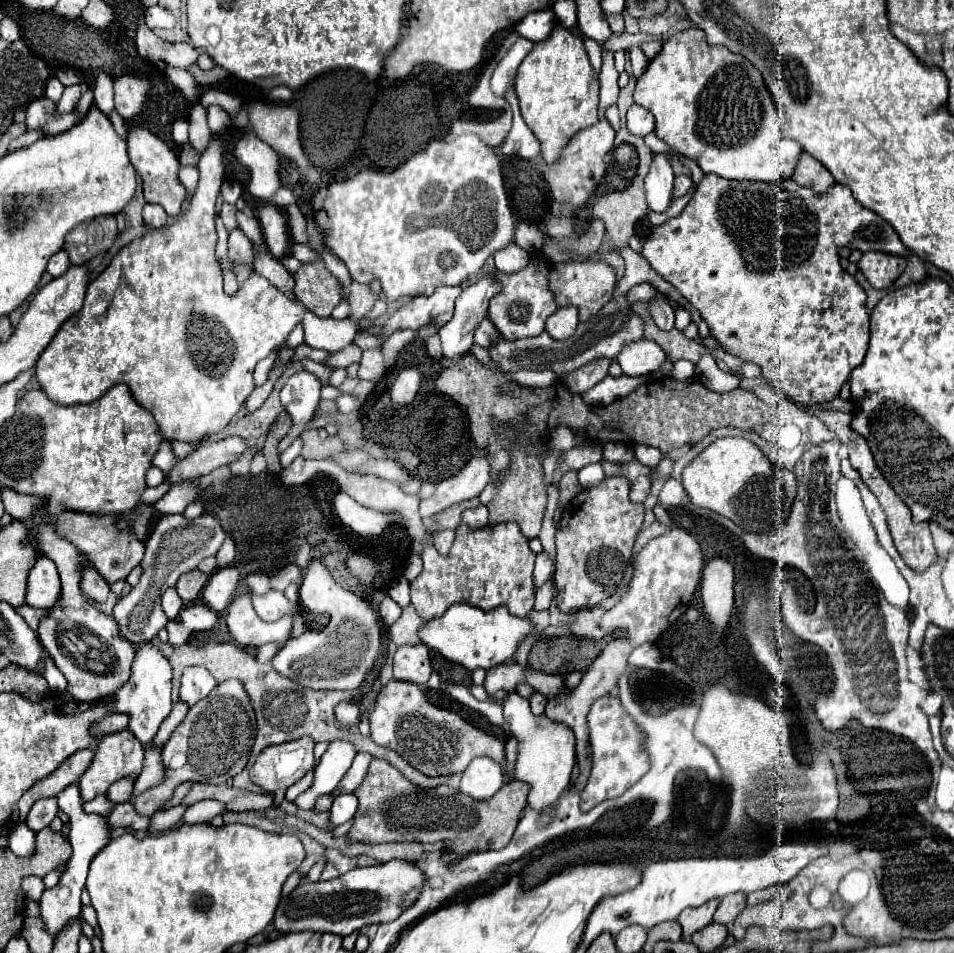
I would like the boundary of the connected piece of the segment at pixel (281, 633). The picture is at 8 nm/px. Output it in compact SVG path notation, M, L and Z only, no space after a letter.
M250 595L236 597L226 615L228 629L240 647L260 647L264 643L282 643L288 639L288 631L292 627L294 615L286 615L274 623L262 621L250 603Z

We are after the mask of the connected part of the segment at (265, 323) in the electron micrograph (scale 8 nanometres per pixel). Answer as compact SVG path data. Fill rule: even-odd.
M210 135L210 141L208 141L208 147L204 151L204 155L200 157L200 163L198 163L198 169L200 169L200 183L198 183L198 189L190 201L190 207L186 213L182 213L176 221L170 223L170 227L164 227L164 229L152 229L148 231L144 237L132 241L128 247L124 247L114 259L112 263L106 267L104 273L100 273L90 285L88 285L88 291L86 291L86 299L84 299L84 307L80 313L76 313L74 317L70 317L62 327L60 331L56 333L56 337L50 341L50 345L44 349L44 353L40 355L38 363L36 363L36 379L40 381L42 385L42 391L56 403L62 403L62 405L72 405L72 403L88 403L88 401L96 401L106 389L110 389L112 385L118 385L118 383L124 383L130 387L130 393L132 397L136 399L136 403L140 403L146 411L150 411L156 419L156 425L162 433L162 437L166 441L186 441L186 443L200 443L206 435L212 435L214 431L222 431L228 423L230 423L230 411L240 411L242 403L246 401L246 397L254 391L254 367L260 359L264 359L272 349L276 347L282 347L282 343L286 341L286 335L296 327L296 323L302 323L304 325L304 333L308 337L308 345L314 347L314 349L324 349L324 351L340 351L348 345L354 343L354 337L358 333L358 327L354 325L352 319L332 319L332 317L326 317L326 319L320 319L316 317L312 311L308 311L300 301L294 301L294 299L288 299L280 289L276 289L268 279L264 279L262 275L258 275L256 271L250 273L250 277L246 279L244 287L238 289L238 293L234 295L226 295L224 289L222 289L222 273L220 273L220 267L218 267L218 261L216 261L216 255L214 255L214 249L216 249L216 227L214 227L214 217L216 217L216 197L220 193L220 179L222 179L222 173L224 173L224 149L222 149L222 141L218 135Z

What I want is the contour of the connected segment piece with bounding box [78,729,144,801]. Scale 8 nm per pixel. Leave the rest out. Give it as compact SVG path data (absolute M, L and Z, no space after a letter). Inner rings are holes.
M128 729L100 737L96 753L94 753L94 759L92 759L90 767L86 769L86 773L80 777L80 783L78 783L82 799L90 801L96 795L104 795L106 789L112 783L116 783L118 779L138 777L140 771L142 771L142 767L144 767L144 747L142 747L142 743Z

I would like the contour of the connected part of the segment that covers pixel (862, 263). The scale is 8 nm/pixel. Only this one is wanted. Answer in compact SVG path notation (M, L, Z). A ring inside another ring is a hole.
M864 253L858 261L860 273L874 289L888 289L904 271L906 259L888 253Z

